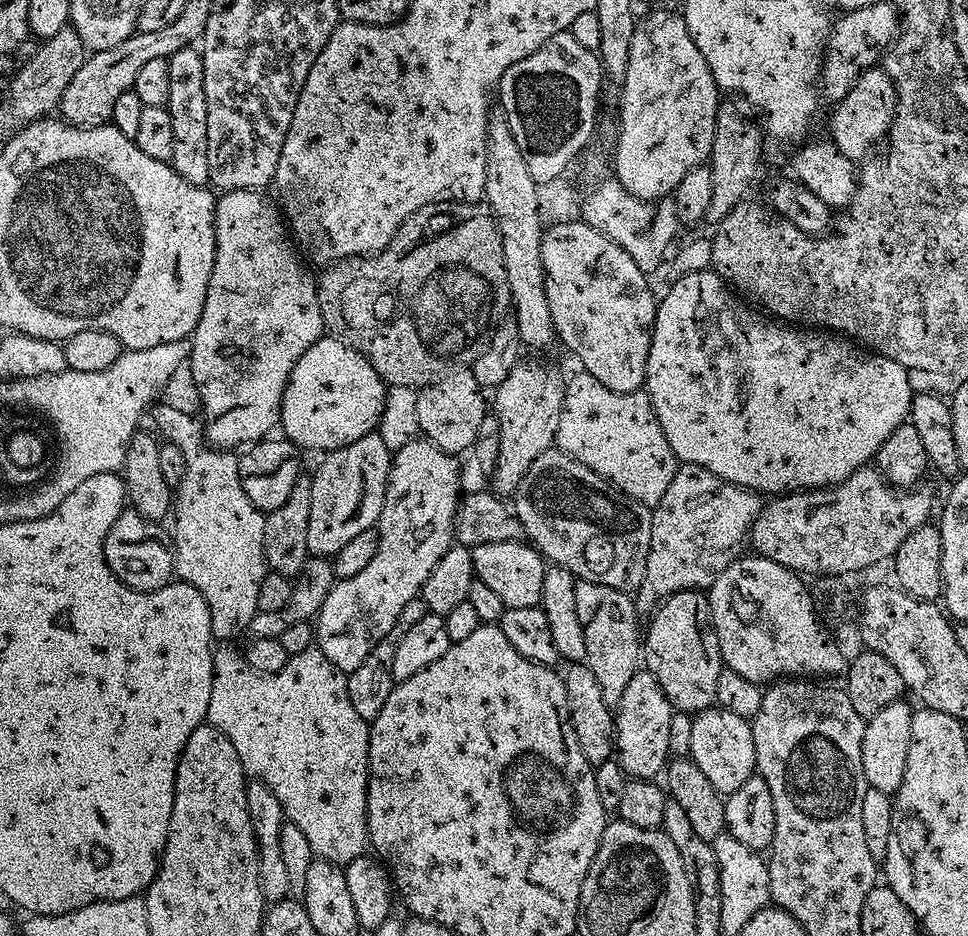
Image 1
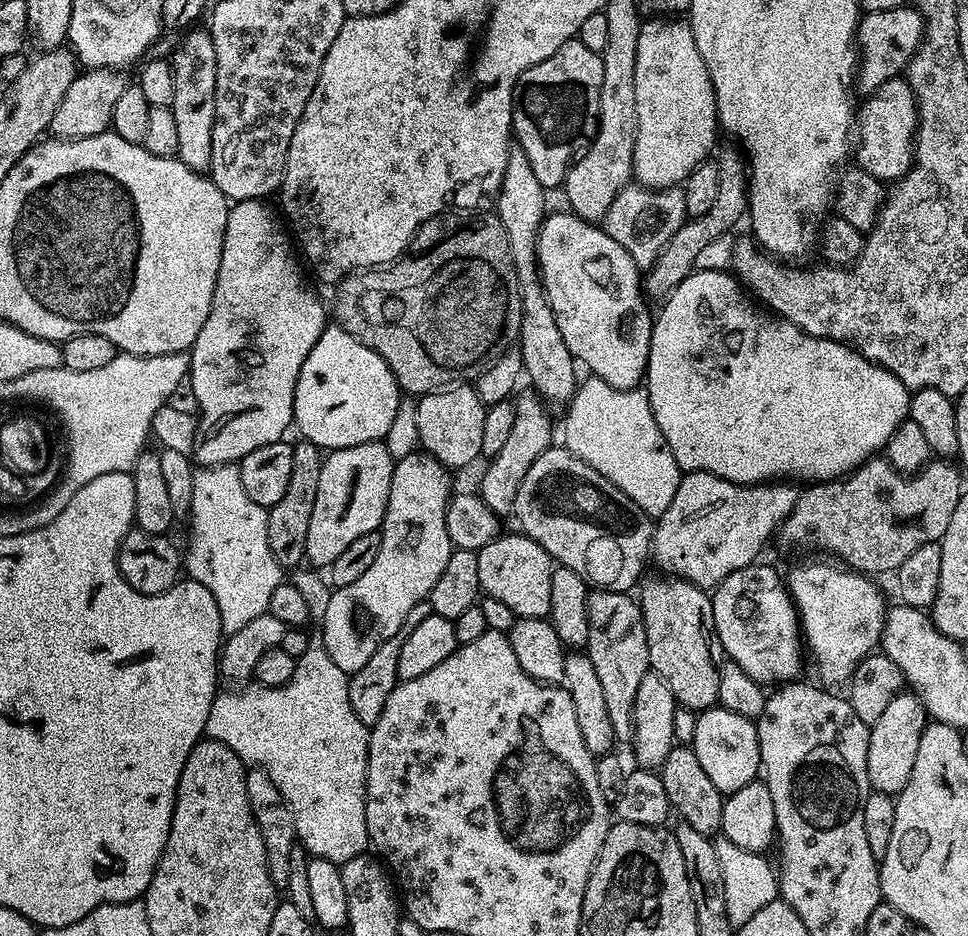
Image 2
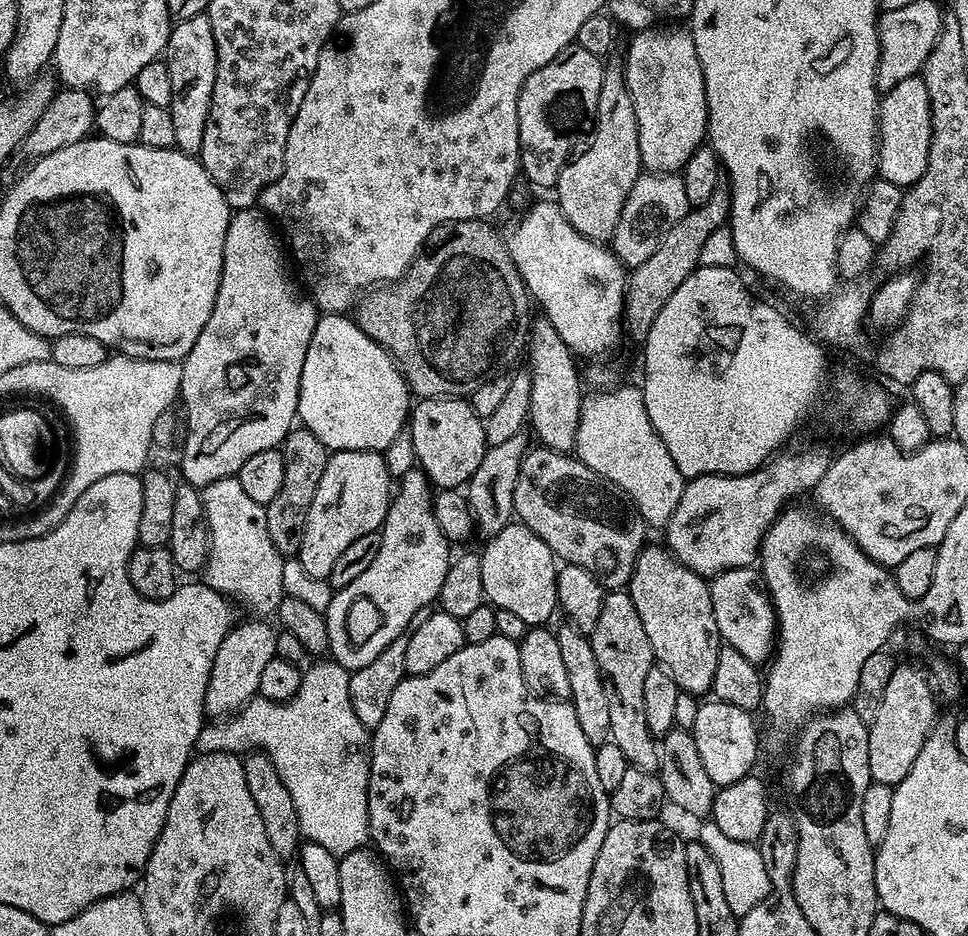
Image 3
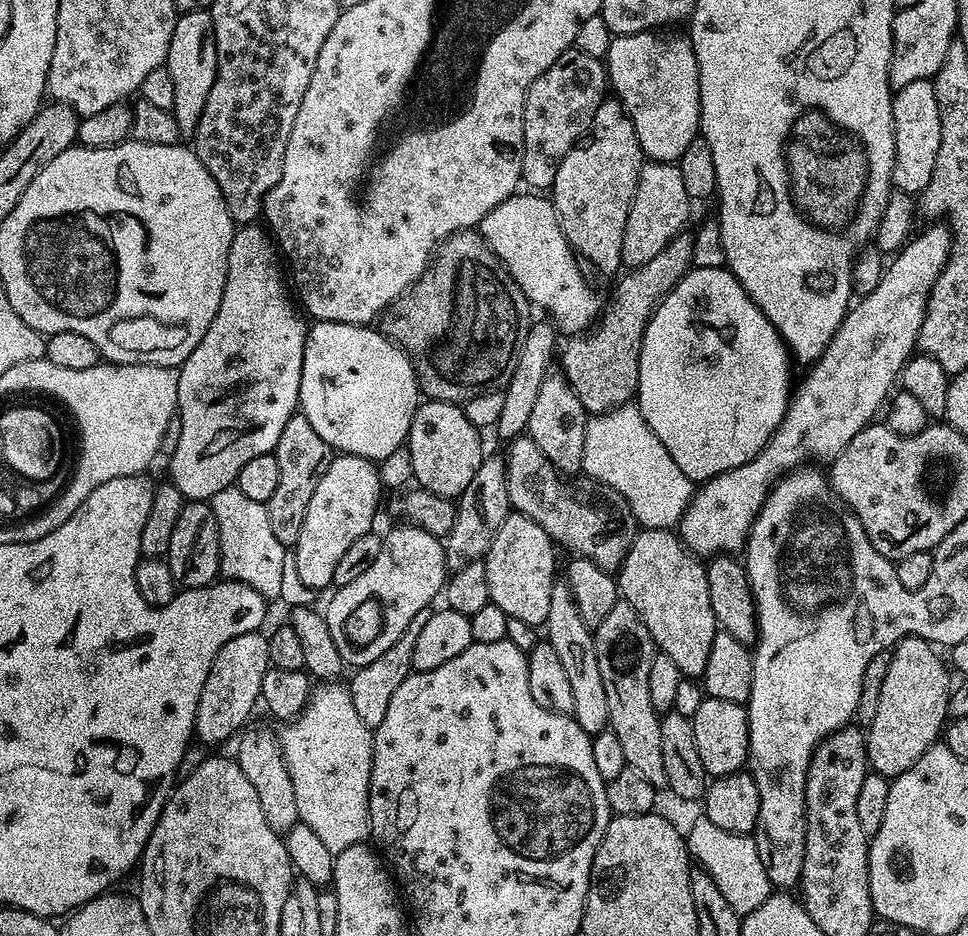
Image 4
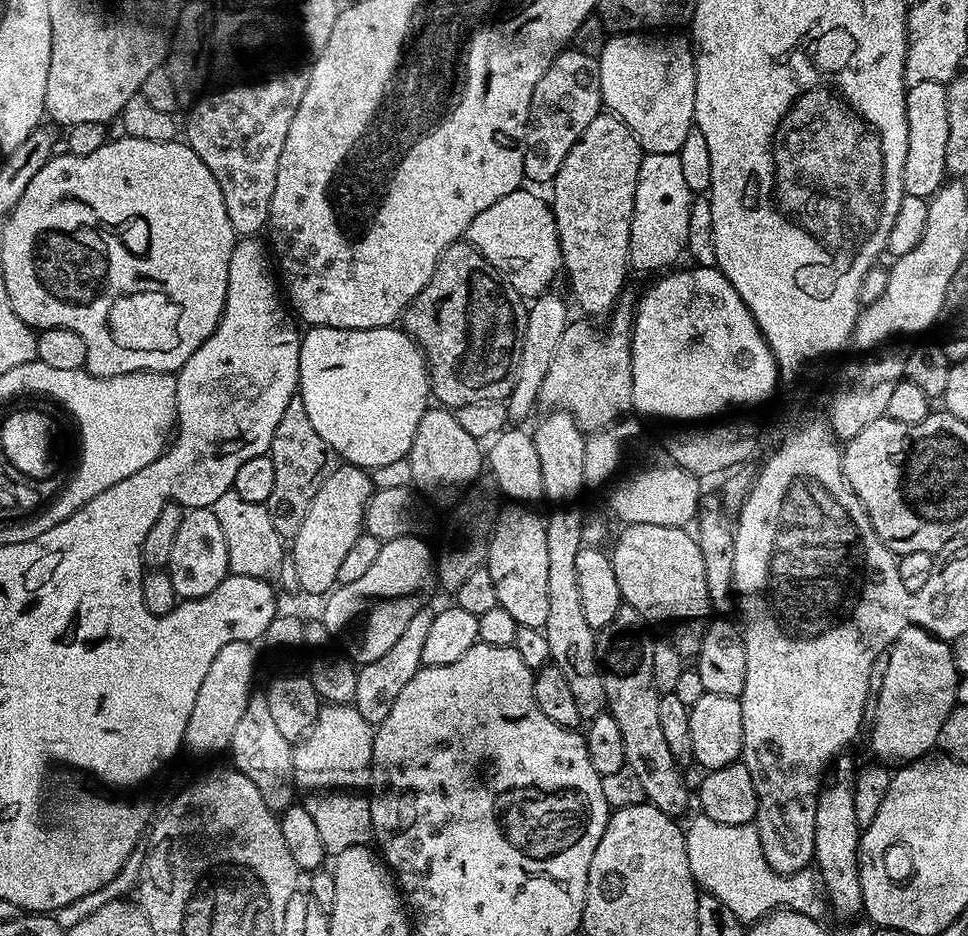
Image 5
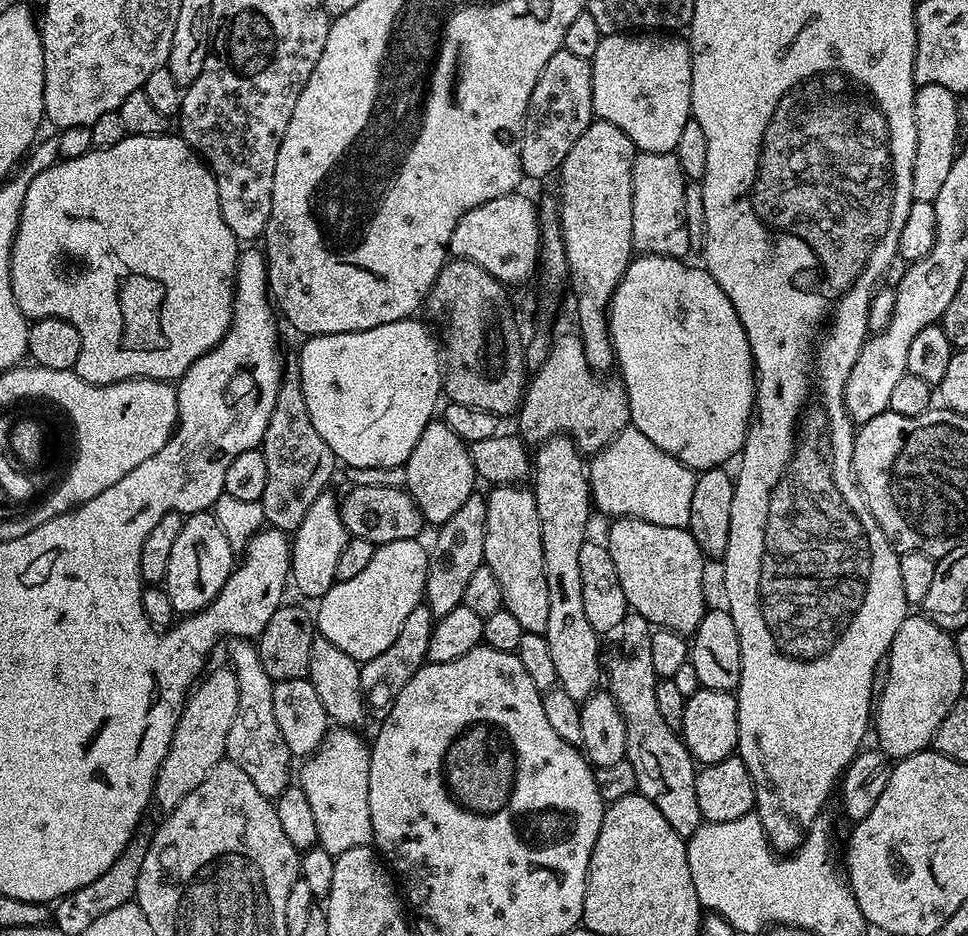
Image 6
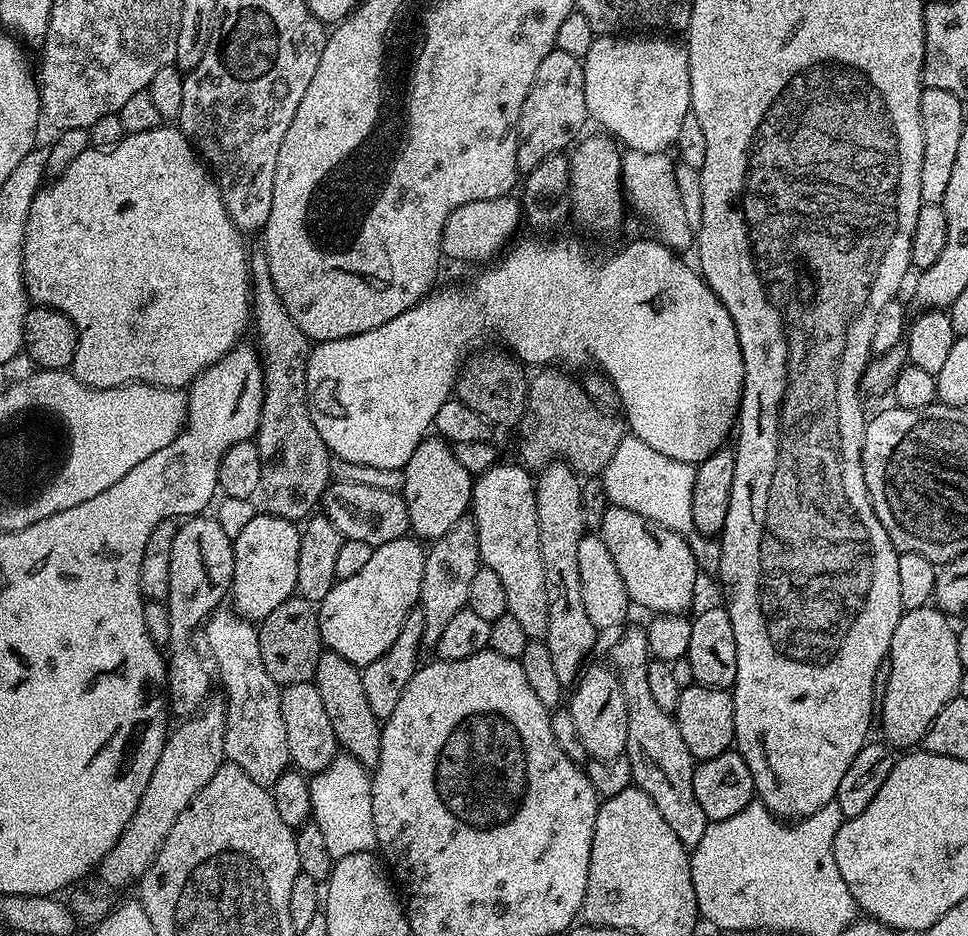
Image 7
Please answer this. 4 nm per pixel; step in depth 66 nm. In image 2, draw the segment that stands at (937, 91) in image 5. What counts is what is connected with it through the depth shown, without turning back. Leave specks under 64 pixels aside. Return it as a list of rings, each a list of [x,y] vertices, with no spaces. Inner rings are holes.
[[[907,79],[887,80],[872,100],[872,160],[863,161],[864,171],[881,182],[900,182],[912,168],[916,138],[916,99]]]

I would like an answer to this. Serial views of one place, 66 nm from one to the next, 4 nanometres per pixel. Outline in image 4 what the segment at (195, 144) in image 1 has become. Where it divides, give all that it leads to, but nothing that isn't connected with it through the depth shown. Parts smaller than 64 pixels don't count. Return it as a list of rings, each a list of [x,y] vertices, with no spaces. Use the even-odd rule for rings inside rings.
[[[211,11],[182,12],[177,15],[174,34],[170,38],[166,66],[170,70],[170,79],[174,82],[172,113],[178,122],[180,135],[184,138],[195,137],[198,118],[202,118],[202,109],[206,107],[210,86],[214,86],[218,66],[216,35]]]

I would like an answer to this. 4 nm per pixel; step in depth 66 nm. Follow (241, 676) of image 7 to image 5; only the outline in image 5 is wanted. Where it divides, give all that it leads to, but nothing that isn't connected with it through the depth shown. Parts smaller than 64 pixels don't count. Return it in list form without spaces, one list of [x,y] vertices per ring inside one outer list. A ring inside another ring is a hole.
[[[253,694],[250,702],[246,702],[246,711],[238,726],[234,726],[234,738],[230,745],[231,763],[254,786],[258,786],[258,794],[266,801],[266,806],[274,813],[282,813],[290,807],[298,796],[296,779],[294,778],[293,741],[282,738],[274,717],[270,715],[270,702],[266,702],[263,694]]]

